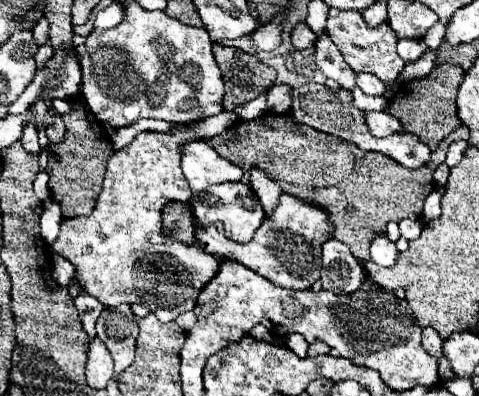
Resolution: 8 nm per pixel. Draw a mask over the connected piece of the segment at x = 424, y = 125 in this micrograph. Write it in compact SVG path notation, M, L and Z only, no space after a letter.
M448 63L438 65L436 69L432 69L428 77L420 81L414 79L402 83L398 93L388 101L388 107L384 111L398 117L406 133L414 133L422 143L426 143L434 151L442 139L446 139L454 129L460 127L460 119L456 115L456 93L462 83L462 77L462 67Z

